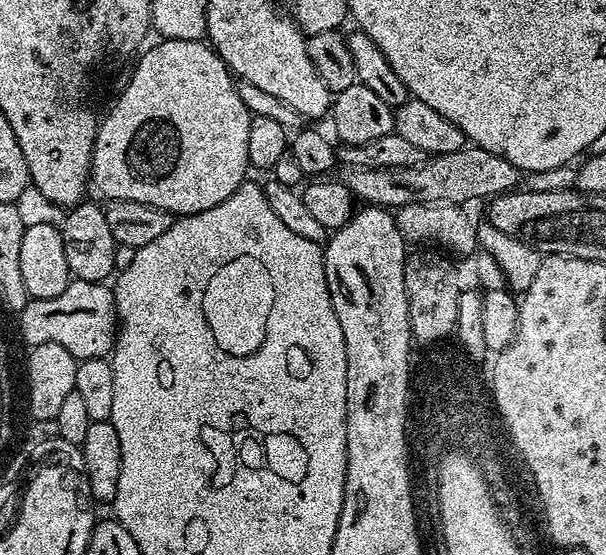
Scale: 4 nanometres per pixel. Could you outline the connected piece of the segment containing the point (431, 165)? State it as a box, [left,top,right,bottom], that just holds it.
[342,147,521,211]

